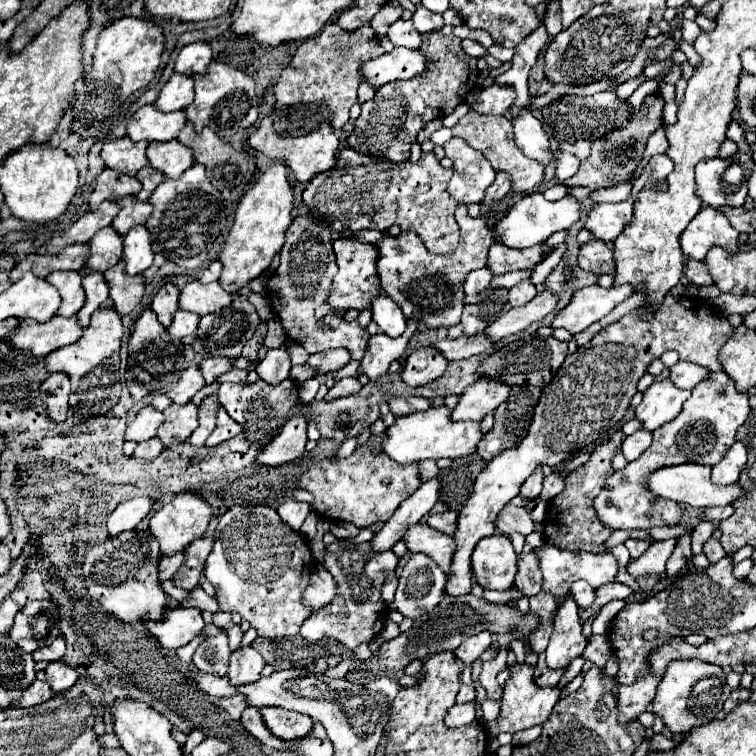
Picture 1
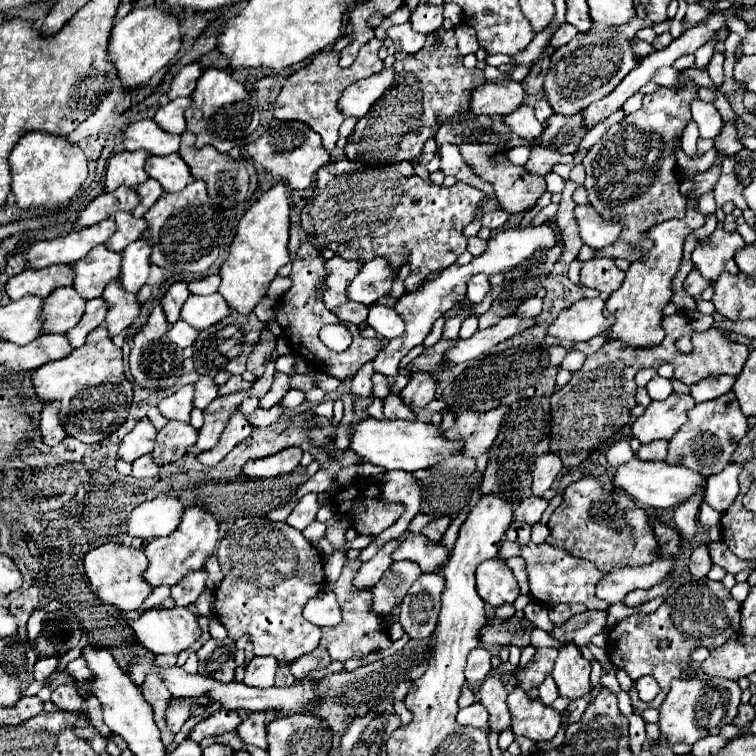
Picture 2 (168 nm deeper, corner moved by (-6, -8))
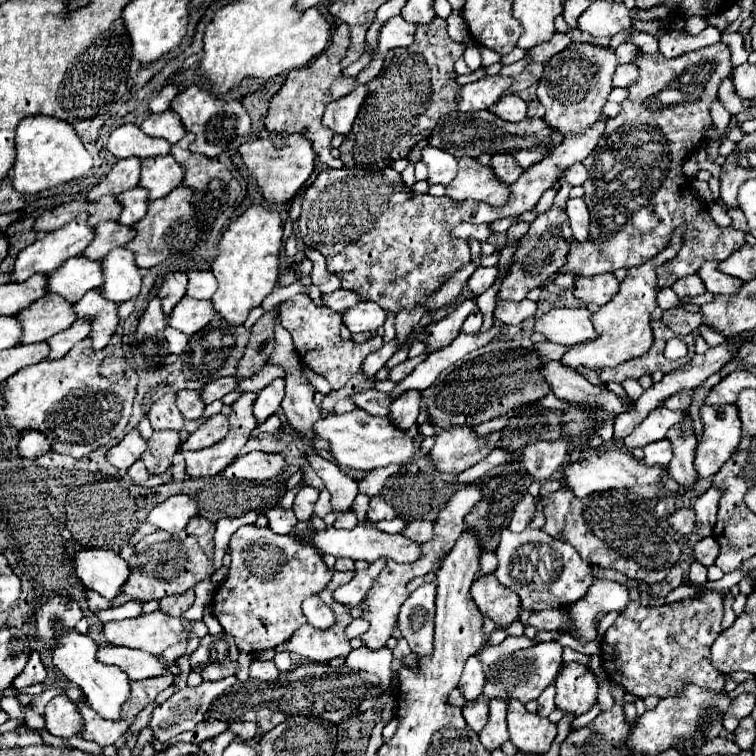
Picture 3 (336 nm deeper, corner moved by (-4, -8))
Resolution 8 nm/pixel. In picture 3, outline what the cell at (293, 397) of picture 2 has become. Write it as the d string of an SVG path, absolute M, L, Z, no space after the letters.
M274 414L274 416L270 416L266 422L262 422L252 434L258 434L258 432L274 432L274 430L278 430L282 426L282 416L280 414Z

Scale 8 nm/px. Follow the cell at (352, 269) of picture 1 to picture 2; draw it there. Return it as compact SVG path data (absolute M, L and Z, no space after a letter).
M334 256L324 262L328 266L328 274L324 280L324 304L328 310L348 302L346 288L354 280L354 276L360 272L360 262L346 262L340 256Z

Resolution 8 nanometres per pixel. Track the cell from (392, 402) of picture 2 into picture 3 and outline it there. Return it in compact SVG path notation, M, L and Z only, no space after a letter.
M368 390L368 392L352 396L352 402L358 408L362 408L362 410L374 414L374 416L388 416L390 414L390 402L392 402L392 398L388 394L384 394L384 392Z

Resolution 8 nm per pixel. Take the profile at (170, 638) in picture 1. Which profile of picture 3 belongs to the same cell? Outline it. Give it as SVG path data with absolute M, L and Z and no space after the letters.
M154 610L136 618L104 624L104 638L114 646L138 648L160 656L166 648L188 642L190 632L182 626L180 618Z

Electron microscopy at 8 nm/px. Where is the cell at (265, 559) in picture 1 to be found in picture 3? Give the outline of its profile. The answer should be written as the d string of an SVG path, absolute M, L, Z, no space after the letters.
M254 524L242 526L232 534L228 552L232 556L230 576L216 588L212 614L224 632L236 640L240 652L250 654L252 650L268 650L288 642L306 624L300 608L302 600L320 594L330 582L332 570L308 542Z

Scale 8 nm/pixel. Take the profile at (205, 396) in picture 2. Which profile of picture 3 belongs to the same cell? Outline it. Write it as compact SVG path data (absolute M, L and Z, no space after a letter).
M180 390L178 392L178 408L186 420L198 420L204 414L204 402L198 390Z

